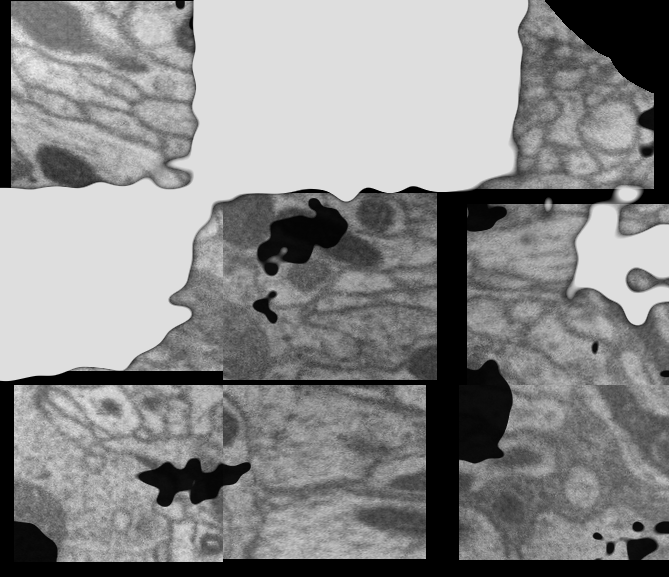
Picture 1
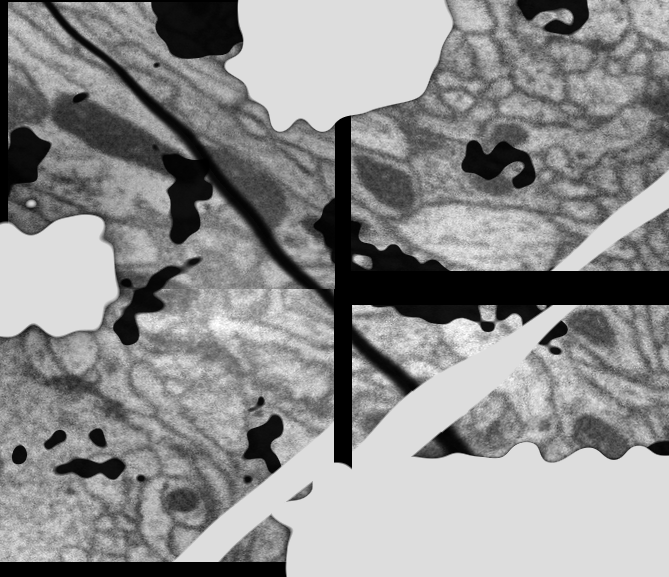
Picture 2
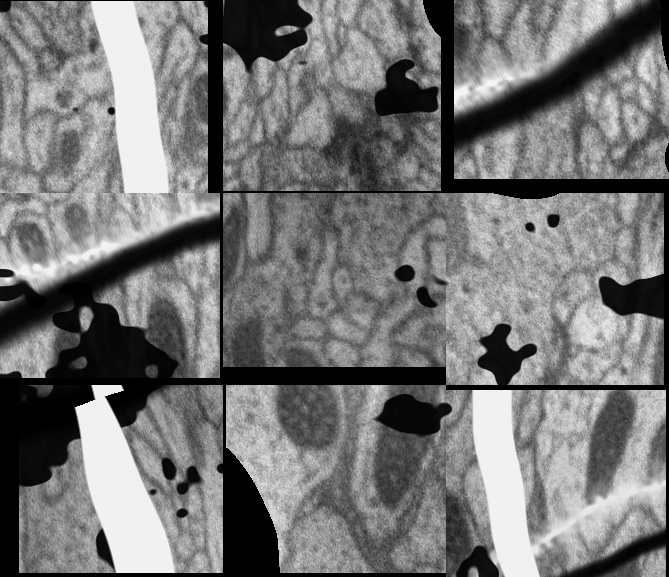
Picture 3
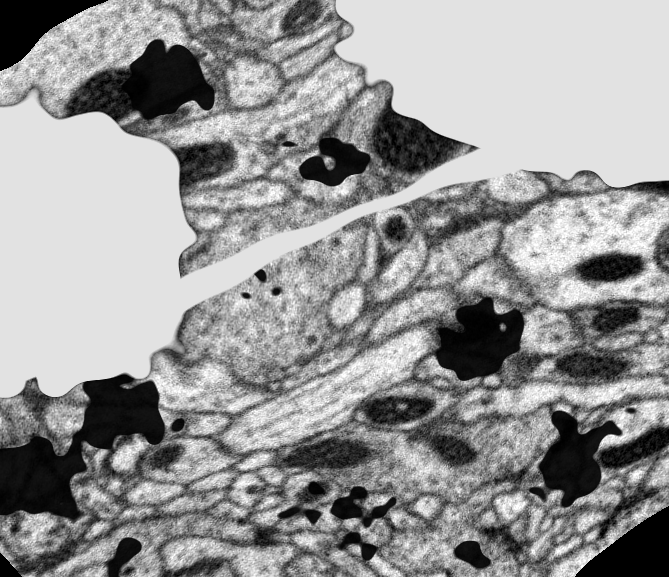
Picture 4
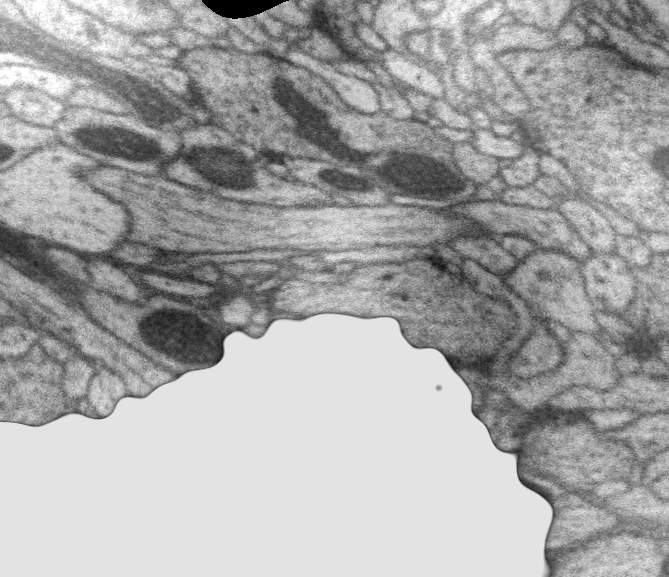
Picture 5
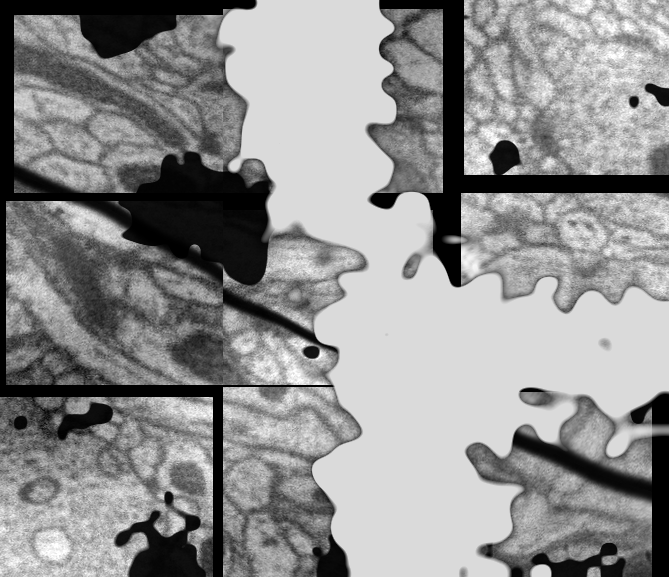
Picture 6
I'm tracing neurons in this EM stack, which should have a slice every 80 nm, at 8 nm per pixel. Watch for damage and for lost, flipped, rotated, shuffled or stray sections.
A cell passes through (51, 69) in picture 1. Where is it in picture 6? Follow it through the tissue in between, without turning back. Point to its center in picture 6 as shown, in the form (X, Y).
(36, 105)

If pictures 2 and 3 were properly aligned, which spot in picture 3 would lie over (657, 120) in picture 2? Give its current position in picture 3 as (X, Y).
(367, 134)

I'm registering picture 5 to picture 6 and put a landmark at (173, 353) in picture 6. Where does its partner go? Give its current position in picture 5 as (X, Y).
(155, 335)

